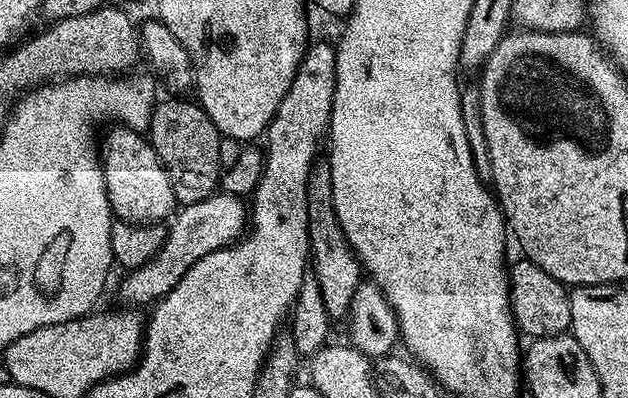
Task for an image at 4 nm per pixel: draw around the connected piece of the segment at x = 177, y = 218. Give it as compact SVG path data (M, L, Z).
M221 191L201 202L181 205L172 214L165 230L165 242L159 247L150 261L138 269L130 269L121 281L121 297L126 306L152 306L154 302L166 295L187 275L187 271L203 255L211 251L225 249L241 240L247 229L247 205L240 197Z

